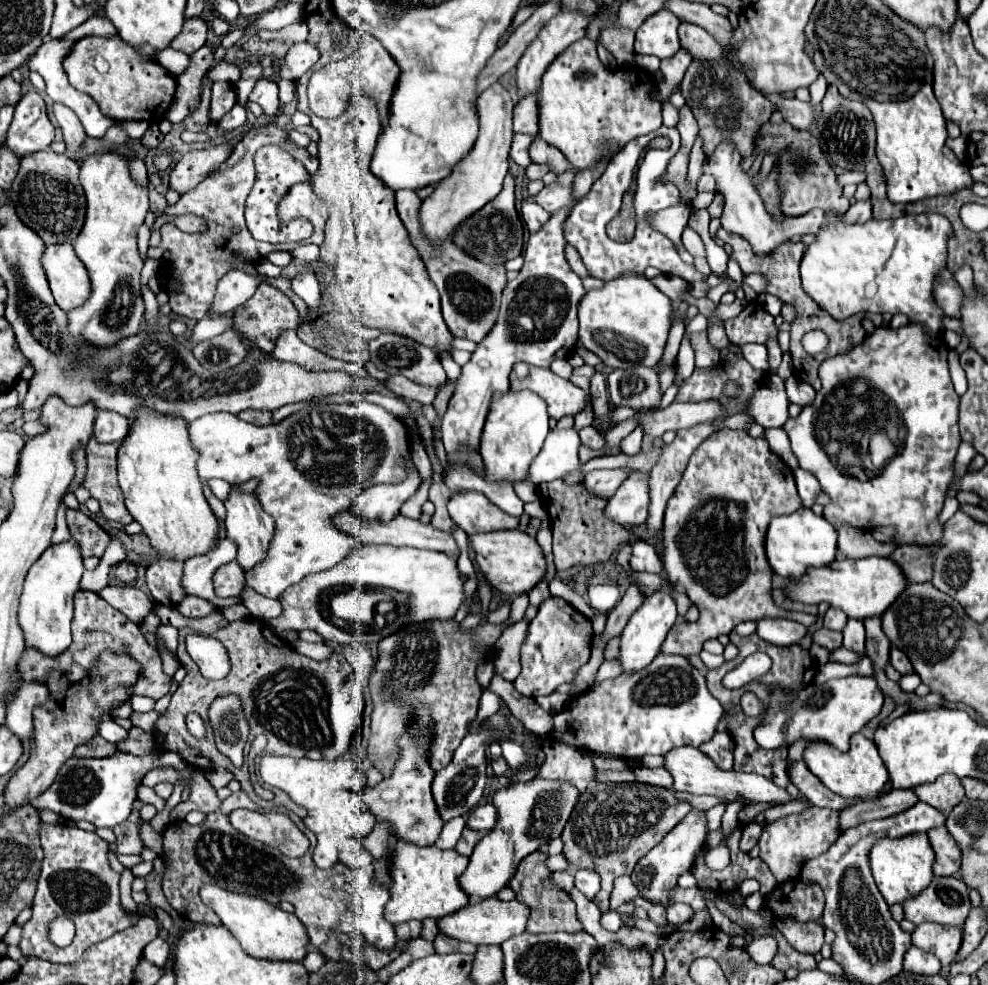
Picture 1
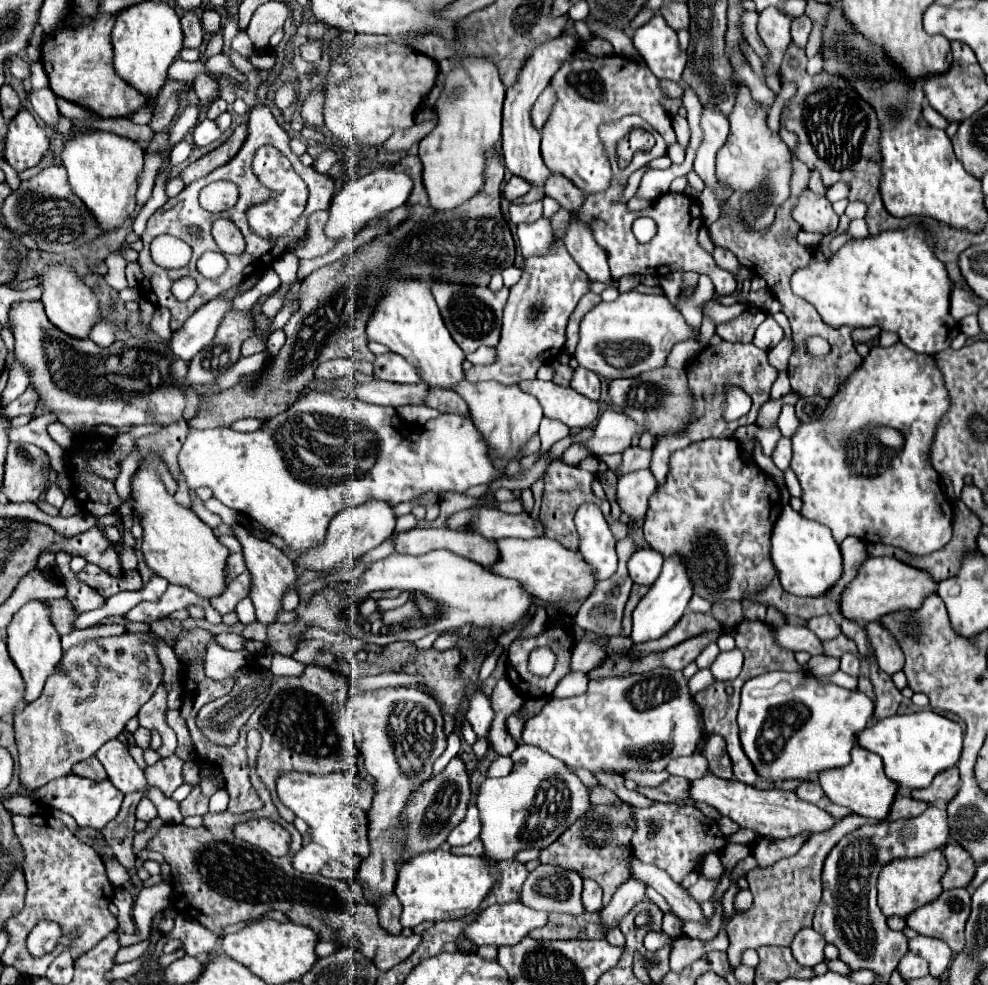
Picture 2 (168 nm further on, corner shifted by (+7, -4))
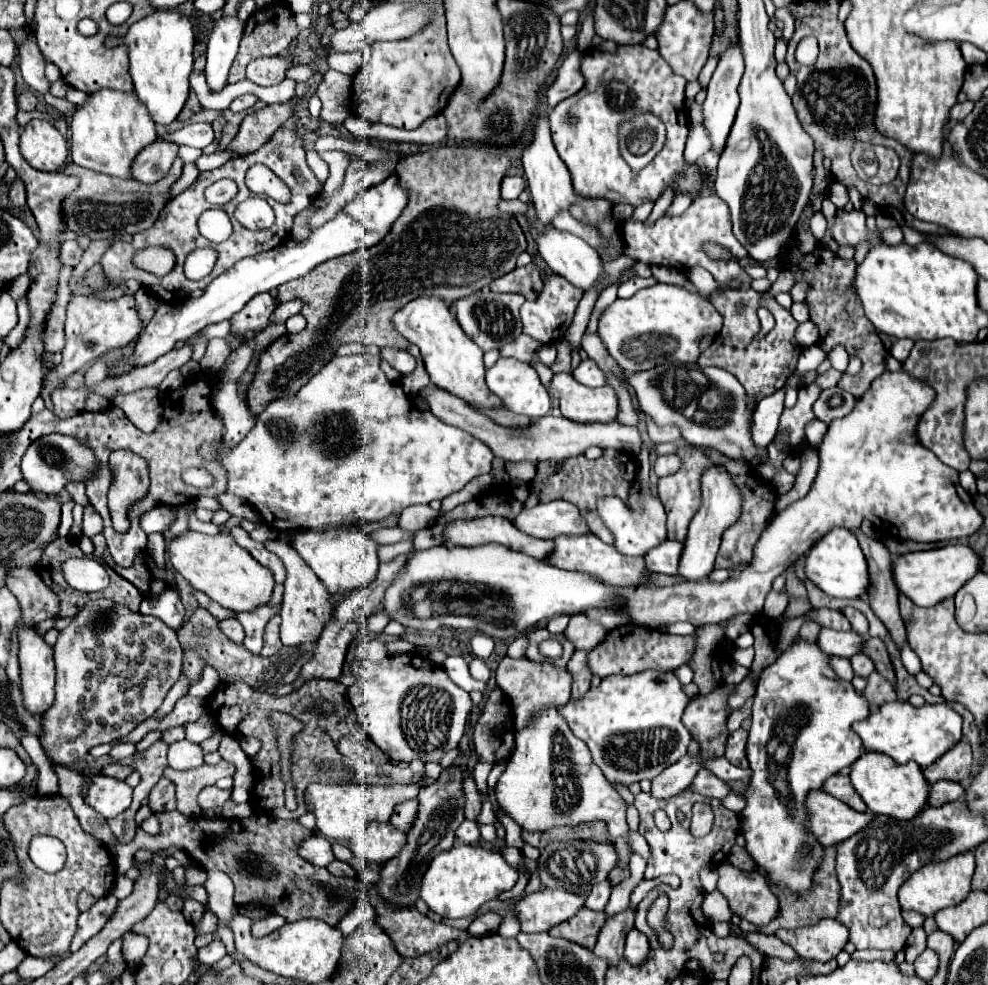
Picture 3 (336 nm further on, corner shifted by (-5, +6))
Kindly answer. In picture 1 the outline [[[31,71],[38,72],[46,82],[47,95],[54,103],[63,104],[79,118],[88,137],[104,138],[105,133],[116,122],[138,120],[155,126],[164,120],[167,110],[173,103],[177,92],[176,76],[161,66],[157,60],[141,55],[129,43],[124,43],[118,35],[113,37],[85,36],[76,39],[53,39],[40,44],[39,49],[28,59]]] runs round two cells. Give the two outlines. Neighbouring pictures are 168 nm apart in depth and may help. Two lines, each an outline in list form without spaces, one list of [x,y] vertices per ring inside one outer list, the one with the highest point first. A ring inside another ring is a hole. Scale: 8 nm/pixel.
[[[118,35],[113,37],[85,36],[76,40],[63,64],[69,83],[91,96],[101,112],[115,122],[138,120],[155,126],[164,120],[177,92],[176,76],[157,60],[141,55]]]
[[[53,39],[45,44],[40,44],[39,49],[28,59],[28,67],[31,71],[38,72],[44,78],[47,85],[44,92],[47,92],[47,95],[54,103],[63,104],[67,109],[71,109],[74,112],[81,121],[81,124],[83,124],[83,129],[85,129],[88,137],[101,139],[105,137],[105,133],[116,122],[101,112],[99,106],[97,106],[91,96],[88,96],[84,92],[79,92],[79,90],[69,83],[69,78],[63,64],[65,57],[70,54],[75,41],[76,39]]]

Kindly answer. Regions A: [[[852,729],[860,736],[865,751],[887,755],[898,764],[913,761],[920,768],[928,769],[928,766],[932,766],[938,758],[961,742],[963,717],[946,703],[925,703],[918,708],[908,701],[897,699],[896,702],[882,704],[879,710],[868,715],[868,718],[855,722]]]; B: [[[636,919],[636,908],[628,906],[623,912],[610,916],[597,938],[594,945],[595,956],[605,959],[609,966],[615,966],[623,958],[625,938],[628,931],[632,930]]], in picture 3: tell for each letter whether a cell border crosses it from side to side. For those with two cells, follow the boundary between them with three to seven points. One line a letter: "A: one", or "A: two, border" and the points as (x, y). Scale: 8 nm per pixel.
A: one
B: one

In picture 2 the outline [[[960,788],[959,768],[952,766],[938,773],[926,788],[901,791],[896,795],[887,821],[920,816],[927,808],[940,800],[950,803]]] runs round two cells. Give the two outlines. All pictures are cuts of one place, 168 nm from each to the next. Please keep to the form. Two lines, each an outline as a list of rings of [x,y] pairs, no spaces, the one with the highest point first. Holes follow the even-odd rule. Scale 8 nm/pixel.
[[[952,766],[952,768],[938,773],[926,788],[915,789],[908,791],[908,793],[916,800],[933,805],[940,802],[940,800],[950,803],[956,797],[959,788],[959,768]]]
[[[901,791],[899,795],[896,795],[895,803],[892,804],[891,813],[886,820],[896,821],[920,816],[929,806],[931,805],[927,802],[912,798],[908,791]]]

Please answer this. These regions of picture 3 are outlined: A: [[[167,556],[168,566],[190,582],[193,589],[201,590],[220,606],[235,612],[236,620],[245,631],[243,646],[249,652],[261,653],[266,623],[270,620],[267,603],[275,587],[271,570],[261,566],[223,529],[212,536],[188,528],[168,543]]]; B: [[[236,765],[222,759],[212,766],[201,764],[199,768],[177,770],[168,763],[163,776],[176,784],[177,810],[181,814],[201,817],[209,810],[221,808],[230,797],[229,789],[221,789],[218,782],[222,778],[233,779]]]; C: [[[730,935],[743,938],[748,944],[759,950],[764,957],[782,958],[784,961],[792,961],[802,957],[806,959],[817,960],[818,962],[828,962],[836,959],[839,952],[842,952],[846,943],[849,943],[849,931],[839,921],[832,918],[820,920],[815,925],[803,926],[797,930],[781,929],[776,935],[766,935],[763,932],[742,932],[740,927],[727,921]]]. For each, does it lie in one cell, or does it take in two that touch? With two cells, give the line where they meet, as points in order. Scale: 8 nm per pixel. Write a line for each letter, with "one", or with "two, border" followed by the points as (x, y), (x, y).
A: two, border (266, 605), (258, 605), (251, 610), (237, 611), (235, 613)
B: two, border (217, 784), (206, 785), (196, 796), (196, 801), (204, 814)
C: two, border (775, 935), (787, 943), (799, 956)

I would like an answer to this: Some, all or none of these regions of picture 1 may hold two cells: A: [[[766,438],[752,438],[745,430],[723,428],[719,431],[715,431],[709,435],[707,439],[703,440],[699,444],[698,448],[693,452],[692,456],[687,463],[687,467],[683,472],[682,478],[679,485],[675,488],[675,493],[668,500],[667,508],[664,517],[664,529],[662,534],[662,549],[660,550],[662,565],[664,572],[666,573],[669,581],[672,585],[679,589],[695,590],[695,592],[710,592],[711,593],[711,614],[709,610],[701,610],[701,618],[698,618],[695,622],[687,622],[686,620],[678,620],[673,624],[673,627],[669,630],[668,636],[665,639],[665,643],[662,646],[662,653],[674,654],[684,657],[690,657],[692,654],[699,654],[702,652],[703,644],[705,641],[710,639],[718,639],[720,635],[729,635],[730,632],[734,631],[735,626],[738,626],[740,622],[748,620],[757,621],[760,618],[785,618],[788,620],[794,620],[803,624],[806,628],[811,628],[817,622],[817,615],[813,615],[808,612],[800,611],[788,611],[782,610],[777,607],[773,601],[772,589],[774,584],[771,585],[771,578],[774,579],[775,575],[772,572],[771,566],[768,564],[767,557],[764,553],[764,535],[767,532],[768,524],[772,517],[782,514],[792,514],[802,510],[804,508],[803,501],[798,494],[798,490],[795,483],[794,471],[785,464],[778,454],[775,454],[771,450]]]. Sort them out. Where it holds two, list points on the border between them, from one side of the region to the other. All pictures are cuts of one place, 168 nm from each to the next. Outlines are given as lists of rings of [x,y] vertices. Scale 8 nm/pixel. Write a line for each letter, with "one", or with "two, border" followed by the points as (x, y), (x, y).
A: one

